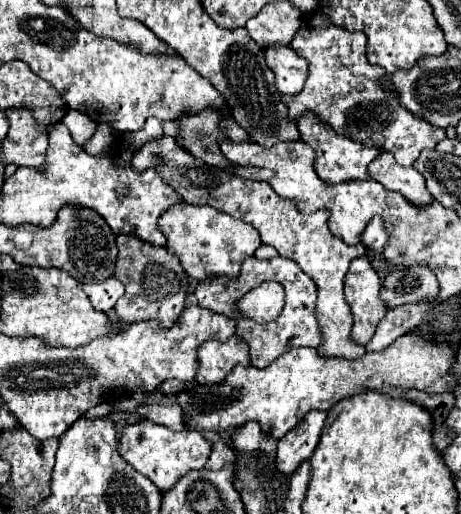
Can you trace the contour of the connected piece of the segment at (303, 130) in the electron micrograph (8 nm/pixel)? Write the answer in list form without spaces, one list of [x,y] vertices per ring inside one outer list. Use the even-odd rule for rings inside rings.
[[[303,113],[301,119],[297,121],[301,139],[315,149],[317,159],[315,159],[315,171],[325,183],[341,183],[341,181],[351,181],[351,179],[369,179],[367,165],[377,157],[375,147],[367,147],[355,141],[349,141],[349,137],[337,135],[329,125],[325,125],[315,113]]]

